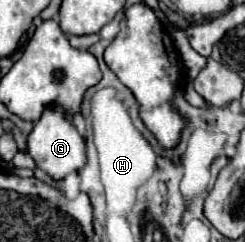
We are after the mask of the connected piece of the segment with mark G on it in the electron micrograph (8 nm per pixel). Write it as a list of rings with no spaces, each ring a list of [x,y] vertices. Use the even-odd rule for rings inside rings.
[[[60,105],[44,109],[42,117],[34,123],[32,131],[28,133],[26,149],[32,155],[32,159],[36,161],[36,167],[46,171],[54,181],[64,179],[68,173],[82,169],[86,163],[84,137],[78,133],[72,117]]]

